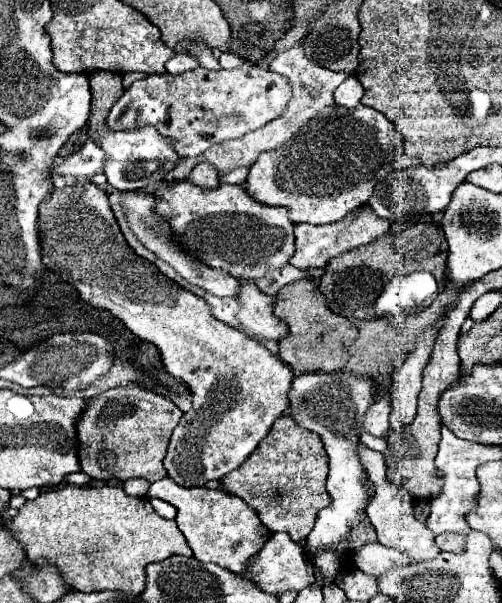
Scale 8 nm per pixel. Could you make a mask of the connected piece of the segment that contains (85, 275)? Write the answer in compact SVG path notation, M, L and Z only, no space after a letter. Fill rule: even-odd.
M86 181L52 191L48 197L48 211L40 213L40 243L42 261L50 271L68 279L86 303L112 313L112 317L120 319L136 337L154 343L168 373L190 387L192 409L182 415L164 457L168 477L182 487L200 487L206 481L218 481L240 467L268 435L272 423L282 417L284 409L288 409L288 389L294 379L292 369L246 333L216 319L202 297L182 289L178 283L162 275L156 265L140 259L140 255L124 243L108 197L96 185Z

